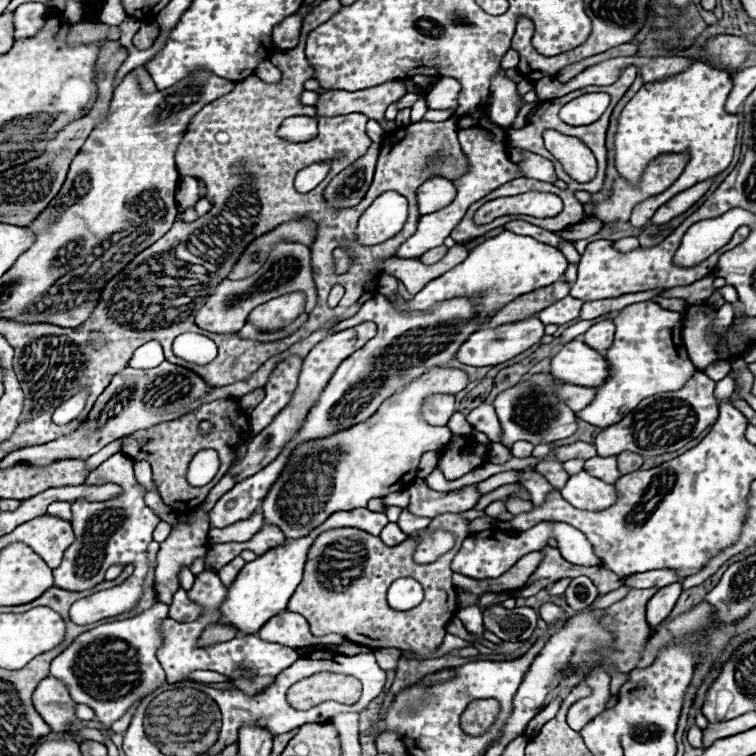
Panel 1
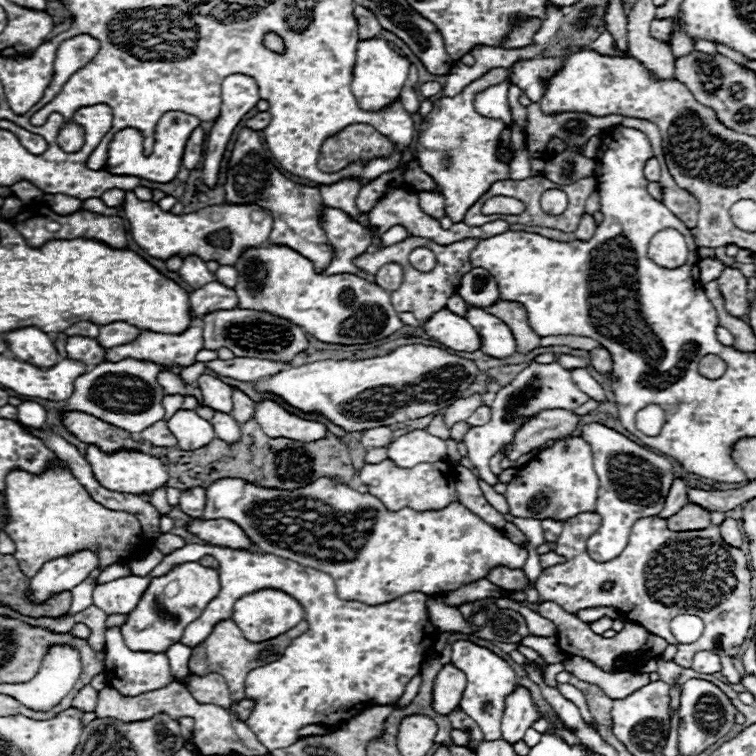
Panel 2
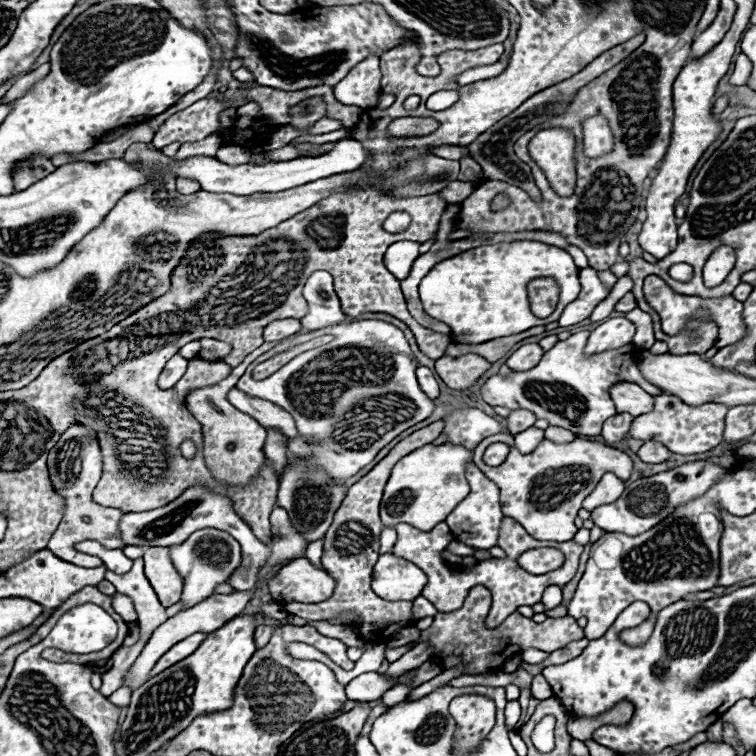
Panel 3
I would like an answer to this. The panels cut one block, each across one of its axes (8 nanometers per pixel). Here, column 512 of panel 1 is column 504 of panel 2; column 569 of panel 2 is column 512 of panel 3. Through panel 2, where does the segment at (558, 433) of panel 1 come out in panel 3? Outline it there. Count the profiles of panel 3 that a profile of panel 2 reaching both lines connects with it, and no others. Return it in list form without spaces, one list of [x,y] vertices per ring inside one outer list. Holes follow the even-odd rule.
[[[576,332],[568,340],[558,342],[552,350],[544,352],[542,360],[530,370],[510,372],[508,376],[490,376],[480,388],[482,398],[490,406],[502,406],[508,410],[526,408],[538,418],[548,420],[550,426],[566,428],[576,436],[600,436],[604,420],[616,414],[612,398],[608,396],[608,390],[616,382],[640,382],[648,394],[660,394],[656,386],[640,376],[640,370],[636,368],[636,356],[640,350],[634,344],[586,356],[582,346],[586,346],[588,336],[590,332]]]

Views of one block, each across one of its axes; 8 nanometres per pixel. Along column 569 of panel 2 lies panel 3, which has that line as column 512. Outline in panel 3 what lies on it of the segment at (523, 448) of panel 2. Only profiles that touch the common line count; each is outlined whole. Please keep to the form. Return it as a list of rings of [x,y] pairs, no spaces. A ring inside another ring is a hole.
[[[512,410],[510,416],[506,418],[506,428],[514,436],[514,434],[534,426],[534,422],[536,422],[536,416],[532,416],[532,412],[528,412],[528,410]]]

